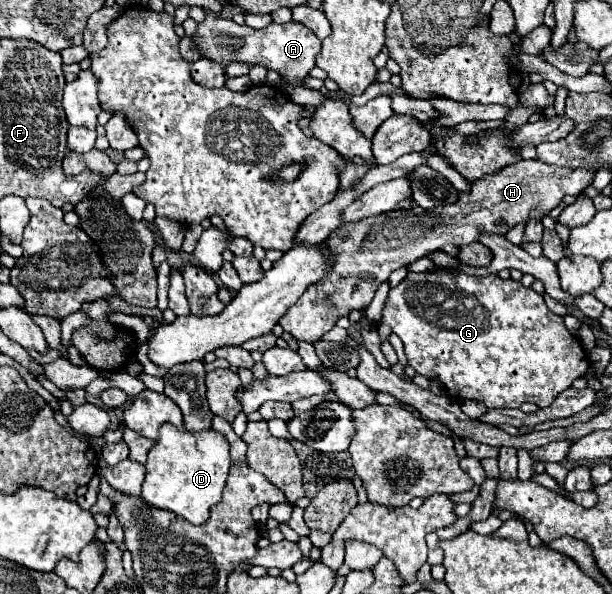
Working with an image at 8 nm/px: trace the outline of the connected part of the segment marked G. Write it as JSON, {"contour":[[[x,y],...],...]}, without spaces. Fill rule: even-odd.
{"contour":[[[450,271],[410,273],[398,287],[390,289],[382,323],[390,325],[402,339],[408,365],[416,373],[440,381],[452,399],[474,399],[488,409],[514,409],[526,401],[548,407],[560,391],[584,377],[590,365],[580,339],[568,333],[564,319],[546,307],[542,295],[518,281],[504,281],[498,275],[470,277]]]}

